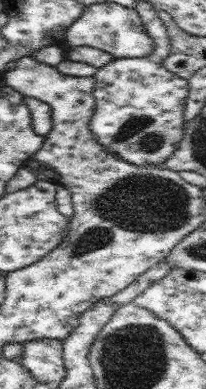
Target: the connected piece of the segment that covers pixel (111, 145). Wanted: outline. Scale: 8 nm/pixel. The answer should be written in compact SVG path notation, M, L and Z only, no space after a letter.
M116 58L97 69L93 76L95 87L95 113L89 127L96 142L111 150L122 160L136 166L163 166L184 136L186 120L185 106L189 95L189 82L178 74L170 72L164 63L155 58Z

